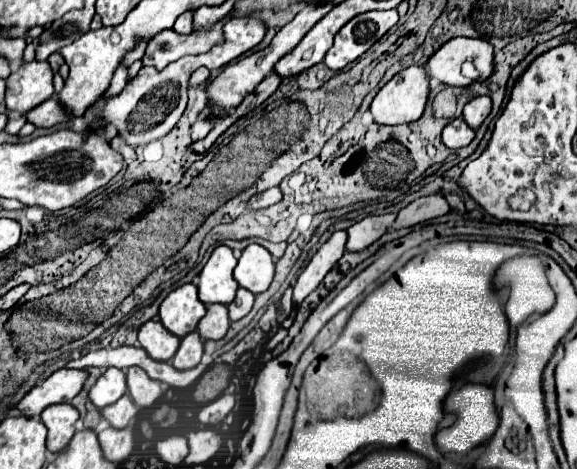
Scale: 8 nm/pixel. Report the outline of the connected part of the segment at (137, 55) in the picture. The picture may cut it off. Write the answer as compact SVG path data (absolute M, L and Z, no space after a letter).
M137 42L137 46L133 50L129 50L129 54L125 54L125 58L121 58L121 64L131 66L133 62L141 60L145 54L145 48L147 48L147 42Z

